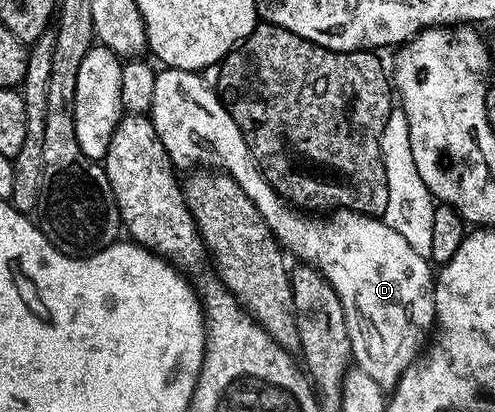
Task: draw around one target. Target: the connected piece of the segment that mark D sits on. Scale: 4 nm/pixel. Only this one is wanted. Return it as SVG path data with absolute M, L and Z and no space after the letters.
M161 68L156 74L156 82L154 83L153 103L150 110L152 125L158 131L158 139L162 139L162 147L166 147L166 151L170 155L173 166L180 171L192 171L200 167L211 167L213 170L228 173L238 183L238 187L242 187L242 191L246 191L246 195L254 203L254 207L258 207L258 211L262 215L262 219L266 219L268 230L276 236L276 240L289 254L292 253L297 258L297 262L313 265L319 269L320 274L330 283L330 287L334 287L334 291L338 291L338 299L344 308L346 315L346 327L350 335L350 347L352 348L352 361L355 368L361 369L374 379L384 391L392 391L397 388L396 385L400 381L400 376L407 371L412 365L412 360L420 353L420 348L428 341L428 332L434 329L438 321L436 312L436 290L434 288L434 273L432 277L433 266L430 264L429 258L425 254L414 251L414 247L410 247L410 243L406 243L406 239L402 239L402 235L398 235L398 231L394 231L394 227L390 227L380 217L367 217L364 213L356 213L352 209L338 209L324 215L309 215L307 212L301 211L299 208L293 207L289 202L285 201L280 194L274 191L274 187L270 187L270 183L262 175L262 171L256 166L256 162L252 160L252 152L248 149L246 139L242 135L242 131L238 127L238 123L234 123L234 119L230 115L230 111L220 100L220 94L215 89L211 89L203 82L199 72L190 69L169 69Z

